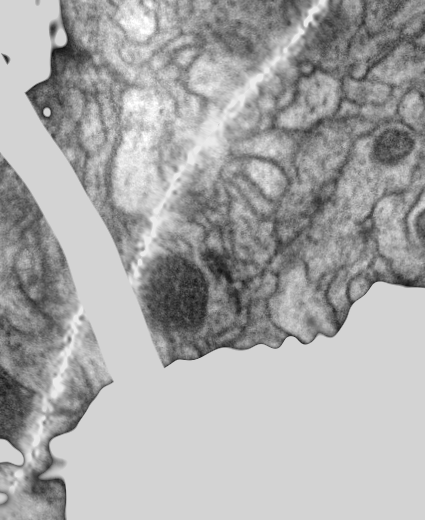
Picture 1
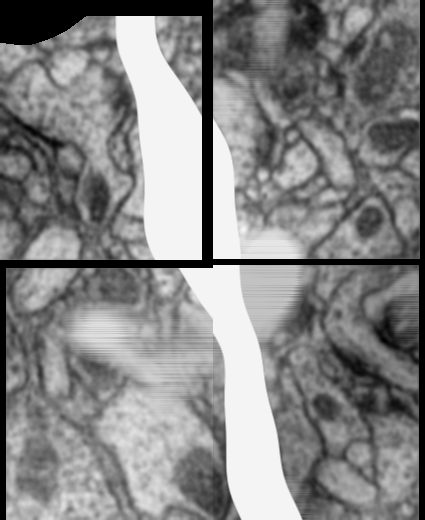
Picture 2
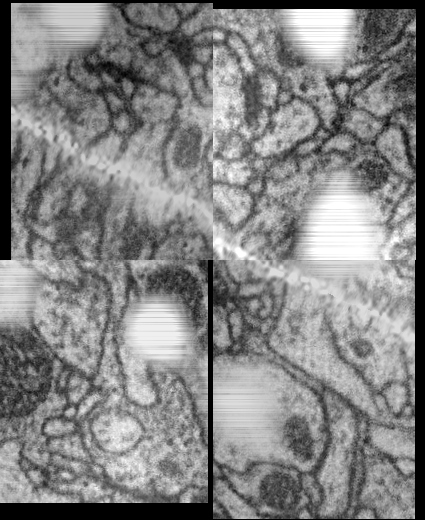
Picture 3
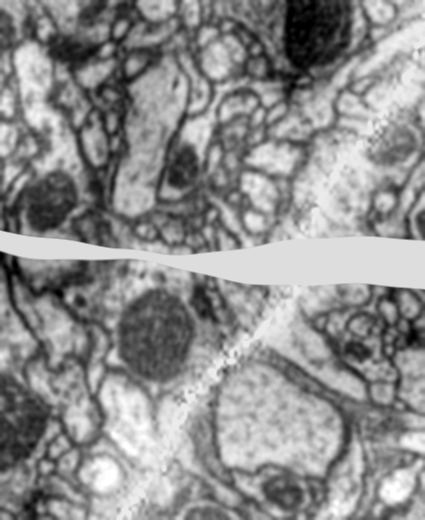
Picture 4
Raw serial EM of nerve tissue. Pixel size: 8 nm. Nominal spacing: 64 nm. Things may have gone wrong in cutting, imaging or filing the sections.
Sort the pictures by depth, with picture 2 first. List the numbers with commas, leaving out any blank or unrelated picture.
2, 3, 1, 4

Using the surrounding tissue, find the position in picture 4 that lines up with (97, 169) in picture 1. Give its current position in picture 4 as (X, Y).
(97, 174)

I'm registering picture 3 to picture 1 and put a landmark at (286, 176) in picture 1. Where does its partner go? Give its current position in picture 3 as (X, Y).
(255, 205)

